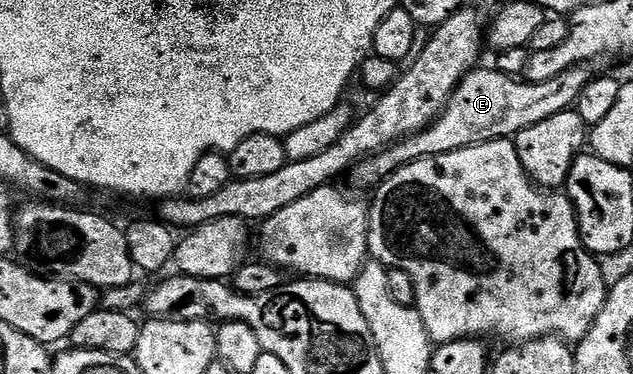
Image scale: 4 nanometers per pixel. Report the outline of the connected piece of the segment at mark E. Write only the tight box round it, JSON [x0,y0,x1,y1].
[349,65,589,187]

